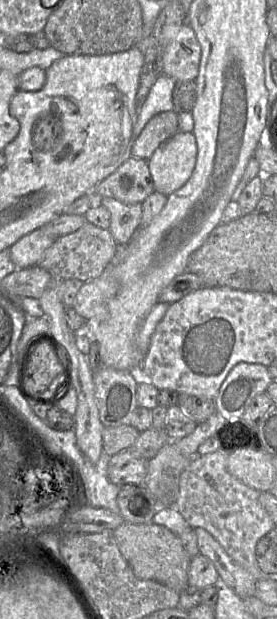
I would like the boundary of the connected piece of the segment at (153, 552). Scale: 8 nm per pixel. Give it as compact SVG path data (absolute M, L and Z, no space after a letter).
M124 522L113 534L121 555L137 578L159 582L177 593L188 586L191 558L184 550L180 538L171 530L154 522L141 525Z

